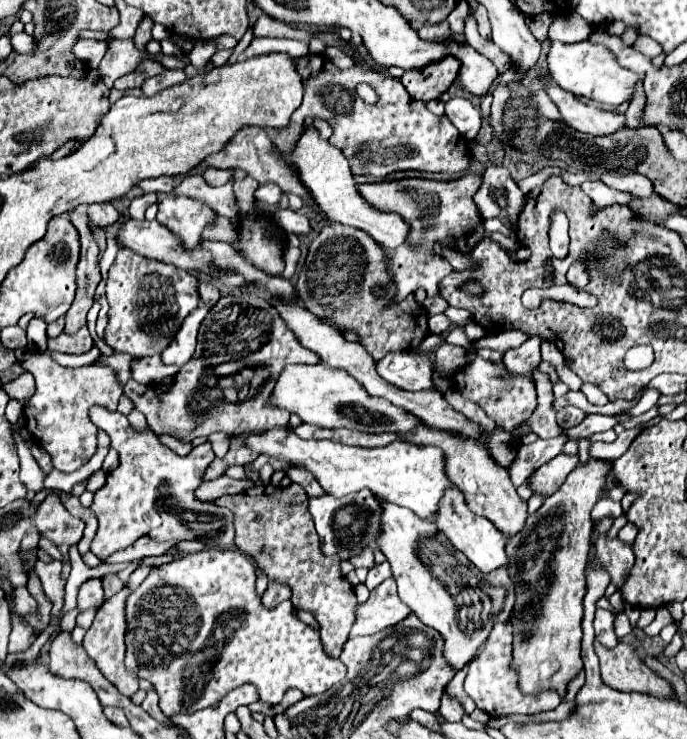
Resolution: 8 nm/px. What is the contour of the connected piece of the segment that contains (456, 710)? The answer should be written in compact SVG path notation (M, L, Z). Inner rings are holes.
M443 695L439 713L441 713L441 717L443 717L445 721L449 721L449 723L457 723L457 721L461 721L461 717L463 717L465 711L463 711L463 707L461 707L455 699L451 699L449 695Z

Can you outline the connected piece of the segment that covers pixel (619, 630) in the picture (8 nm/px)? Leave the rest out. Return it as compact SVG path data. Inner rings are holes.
M619 613L619 615L615 617L615 633L617 633L617 637L623 639L623 637L629 635L631 631L633 631L633 627L631 627L627 615L625 615L625 613Z

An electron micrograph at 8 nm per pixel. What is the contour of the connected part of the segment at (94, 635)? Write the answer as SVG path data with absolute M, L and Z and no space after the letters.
M123 587L117 595L113 595L111 599L107 599L103 603L103 607L97 611L93 625L89 627L87 635L83 637L83 647L89 653L89 657L97 663L99 671L105 675L107 681L111 681L119 693L131 697L137 689L139 689L139 677L135 673L129 673L123 665L123 657L125 657L125 631L127 631L127 621L125 621L125 601L131 595L131 589Z

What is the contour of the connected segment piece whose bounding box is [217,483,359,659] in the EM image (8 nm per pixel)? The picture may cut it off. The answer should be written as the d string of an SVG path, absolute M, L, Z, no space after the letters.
M297 483L279 489L259 485L251 487L247 493L223 495L217 501L221 507L231 509L233 513L237 549L251 555L269 579L287 581L287 585L291 585L293 605L297 609L309 611L317 619L325 653L333 659L339 659L355 623L355 609L359 601L355 597L353 585L341 573L339 555L325 557L321 553L305 489Z

